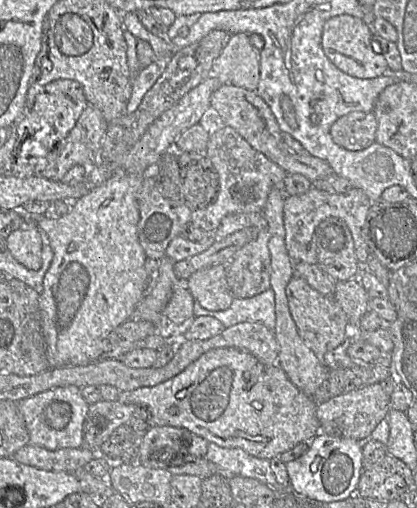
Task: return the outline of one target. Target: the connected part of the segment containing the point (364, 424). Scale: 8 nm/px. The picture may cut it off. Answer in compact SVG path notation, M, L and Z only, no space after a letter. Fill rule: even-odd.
M391 379L386 382L365 385L353 391L319 403L316 409L320 433L336 438L348 438L363 443L375 427L387 418L390 408Z

